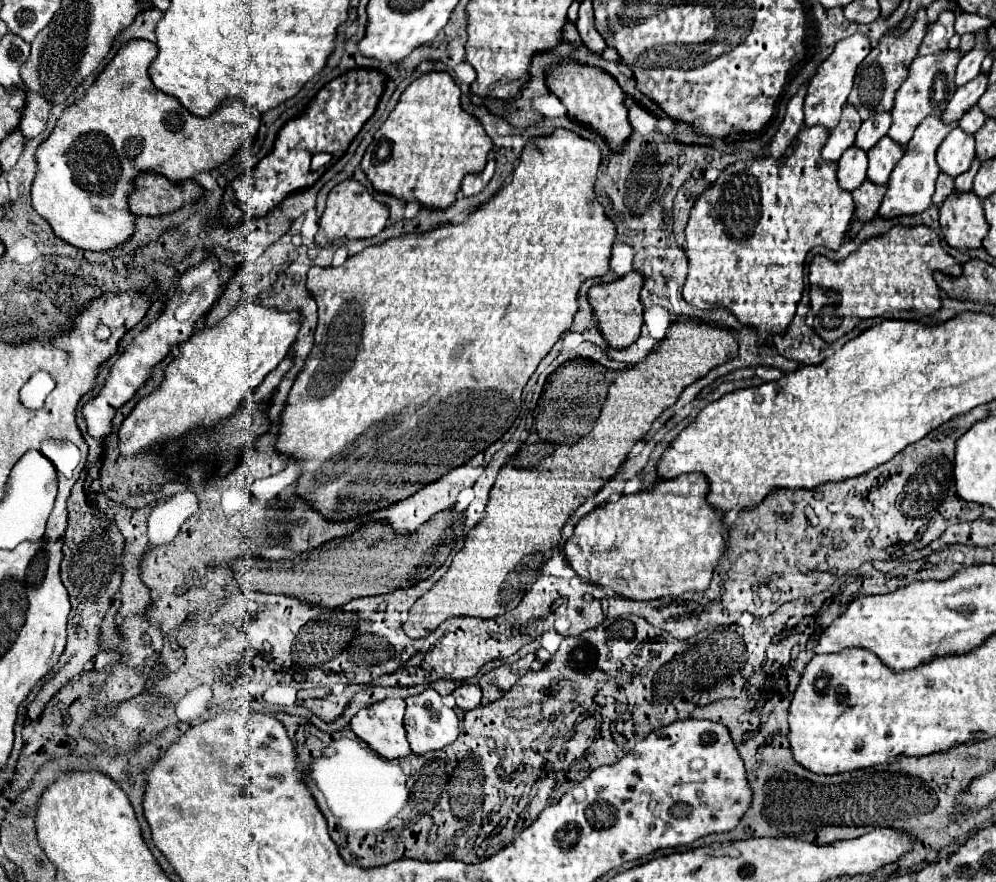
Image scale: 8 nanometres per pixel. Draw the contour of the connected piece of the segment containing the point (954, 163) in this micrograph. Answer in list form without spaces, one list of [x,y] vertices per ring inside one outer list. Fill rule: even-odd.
[[[961,128],[951,130],[937,150],[937,164],[943,174],[955,178],[969,170],[975,158],[975,138]]]

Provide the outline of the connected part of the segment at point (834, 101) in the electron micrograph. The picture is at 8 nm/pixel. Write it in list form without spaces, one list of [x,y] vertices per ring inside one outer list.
[[[861,32],[837,42],[833,54],[819,66],[817,74],[811,78],[811,82],[807,86],[807,96],[805,96],[805,104],[803,104],[803,112],[805,112],[803,124],[805,126],[821,124],[827,130],[833,130],[833,126],[837,126],[837,122],[841,118],[841,110],[847,104],[847,96],[849,96],[851,88],[853,88],[857,66],[865,60],[869,50],[871,50],[869,40]]]

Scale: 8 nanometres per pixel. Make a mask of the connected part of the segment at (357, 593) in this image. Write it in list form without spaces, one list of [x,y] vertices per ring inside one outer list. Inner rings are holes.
[[[445,510],[435,514],[429,522],[425,522],[415,534],[411,536],[397,536],[391,532],[391,528],[383,524],[369,522],[359,528],[353,536],[331,540],[319,548],[313,548],[309,552],[301,552],[295,556],[287,556],[281,560],[263,560],[263,558],[237,558],[227,562],[225,566],[233,572],[233,578],[243,584],[249,584],[249,590],[253,592],[263,592],[263,594],[283,594],[301,600],[303,604],[319,606],[319,608],[335,608],[341,604],[347,604],[355,598],[363,596],[381,596],[389,594],[397,588],[411,588],[415,586],[421,578],[429,578],[449,556],[453,550],[453,540],[463,538],[463,520],[465,514],[457,514],[453,510]]]

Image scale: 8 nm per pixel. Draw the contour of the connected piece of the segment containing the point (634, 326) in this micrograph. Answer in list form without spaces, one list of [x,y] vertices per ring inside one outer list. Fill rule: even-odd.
[[[629,272],[623,278],[617,278],[609,284],[597,284],[589,288],[587,300],[597,318],[597,328],[605,338],[605,342],[609,344],[609,348],[627,348],[639,338],[643,326],[643,306],[639,300],[641,286],[643,286],[643,276],[637,272]]]

